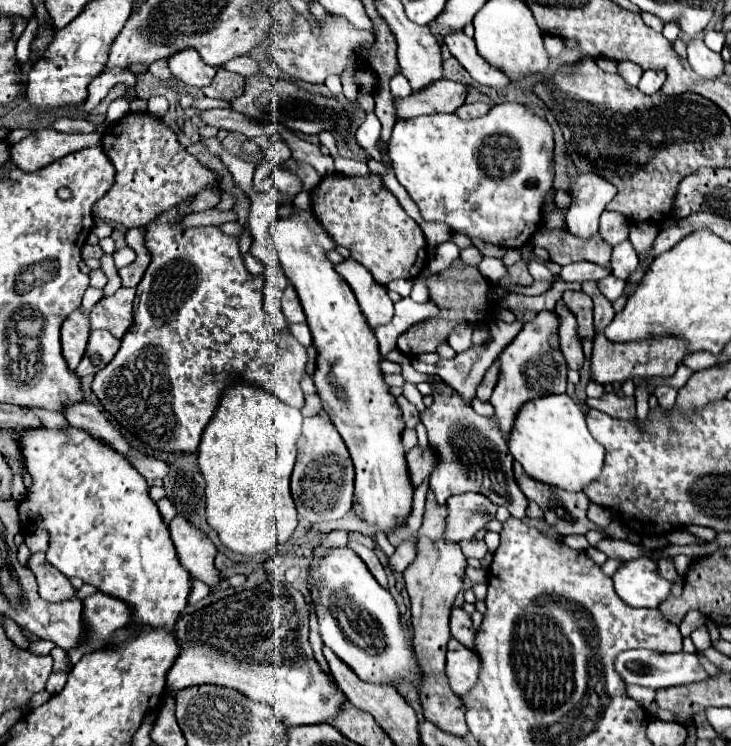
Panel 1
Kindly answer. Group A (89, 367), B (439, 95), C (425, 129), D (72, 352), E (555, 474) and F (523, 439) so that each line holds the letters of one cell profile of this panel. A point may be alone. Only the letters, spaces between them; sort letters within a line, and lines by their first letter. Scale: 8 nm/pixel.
A
B
C
D
E F

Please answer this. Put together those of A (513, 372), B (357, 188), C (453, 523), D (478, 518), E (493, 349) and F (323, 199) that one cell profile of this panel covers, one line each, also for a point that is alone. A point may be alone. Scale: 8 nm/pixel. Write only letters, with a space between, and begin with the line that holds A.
A
B F
C D
E

